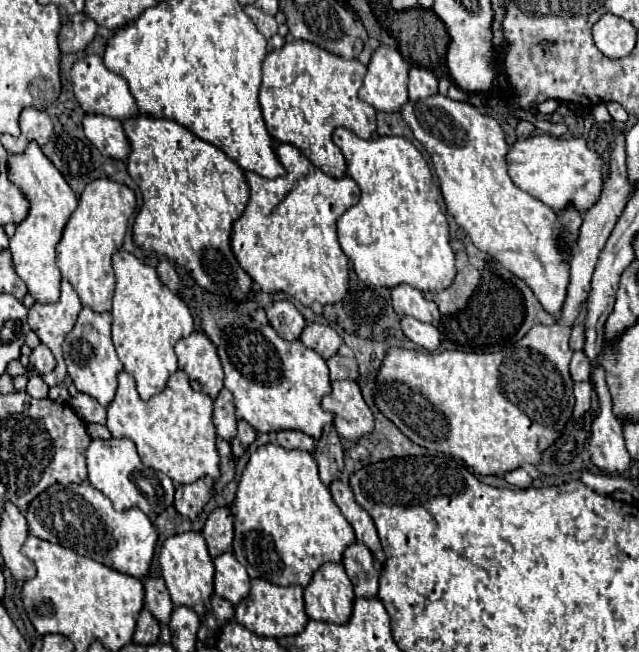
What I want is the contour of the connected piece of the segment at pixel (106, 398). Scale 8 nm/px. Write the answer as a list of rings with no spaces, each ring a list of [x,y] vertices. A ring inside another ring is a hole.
[[[84,306],[74,328],[64,338],[62,354],[68,366],[68,376],[76,384],[78,392],[84,392],[96,398],[102,406],[108,406],[116,394],[116,376],[122,370],[122,362],[118,360],[110,340],[110,312],[94,312]]]

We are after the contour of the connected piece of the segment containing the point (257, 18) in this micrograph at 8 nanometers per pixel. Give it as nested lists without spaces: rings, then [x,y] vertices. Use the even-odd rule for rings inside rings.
[[[244,6],[244,12],[250,16],[250,20],[256,24],[256,28],[258,28],[266,38],[270,38],[270,36],[276,34],[278,26],[276,26],[274,16],[270,16],[270,14],[262,14],[256,6]]]

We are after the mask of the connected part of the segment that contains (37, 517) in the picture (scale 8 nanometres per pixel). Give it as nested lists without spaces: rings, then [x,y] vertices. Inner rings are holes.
[[[88,480],[80,484],[54,484],[36,496],[26,510],[28,528],[34,536],[60,544],[64,548],[74,550],[80,556],[92,558],[100,564],[106,564],[118,572],[142,578],[148,574],[158,534],[150,522],[150,518],[138,510],[114,510],[112,502],[98,492]],[[68,496],[70,500],[64,500]]]

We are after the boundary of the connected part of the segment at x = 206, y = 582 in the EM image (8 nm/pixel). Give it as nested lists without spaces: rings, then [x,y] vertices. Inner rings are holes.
[[[190,530],[166,538],[162,542],[158,562],[160,562],[160,574],[168,586],[174,606],[194,606],[194,610],[200,616],[206,614],[206,610],[210,610],[210,596],[214,586],[214,564],[206,550],[202,534]]]

